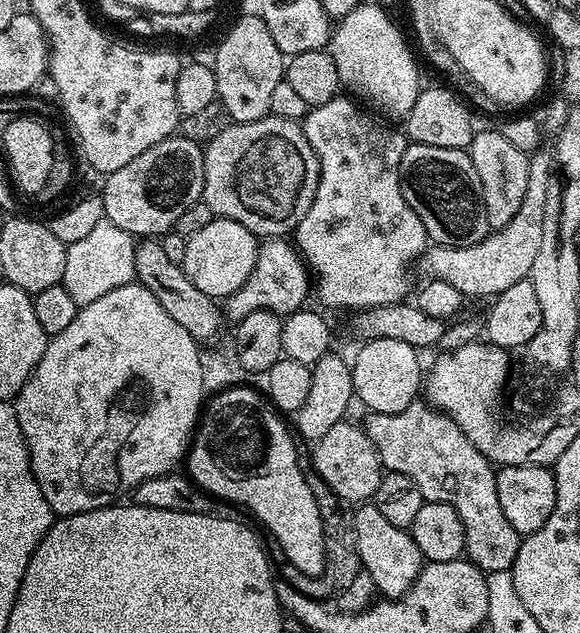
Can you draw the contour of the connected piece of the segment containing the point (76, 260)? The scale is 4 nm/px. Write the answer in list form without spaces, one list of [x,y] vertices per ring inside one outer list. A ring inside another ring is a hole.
[[[105,219],[95,224],[95,228],[78,243],[68,246],[62,284],[66,291],[70,291],[70,299],[74,299],[77,307],[102,299],[102,295],[114,291],[114,287],[126,287],[136,281],[134,255],[137,244],[137,238],[132,234],[122,231],[122,227],[114,227],[114,223]]]

